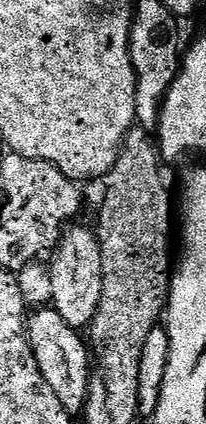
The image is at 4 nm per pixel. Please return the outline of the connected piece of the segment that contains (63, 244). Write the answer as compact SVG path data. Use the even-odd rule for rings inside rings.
M75 224L67 228L58 242L48 268L52 279L52 307L74 329L85 330L100 307L102 290L102 244L93 228Z

